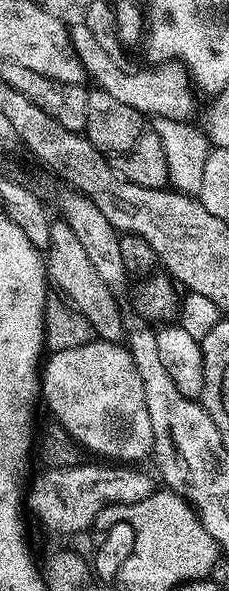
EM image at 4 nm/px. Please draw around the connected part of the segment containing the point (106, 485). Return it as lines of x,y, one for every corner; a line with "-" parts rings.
86,463
78,467
53,467
44,470
44,475
39,475
32,481
31,491
29,487
25,495
30,514
32,511
49,530
60,531
66,537
94,528
96,517
106,507
133,505
137,501
145,501
145,497
157,490
156,480
151,480
143,471
135,471
139,469
134,466

